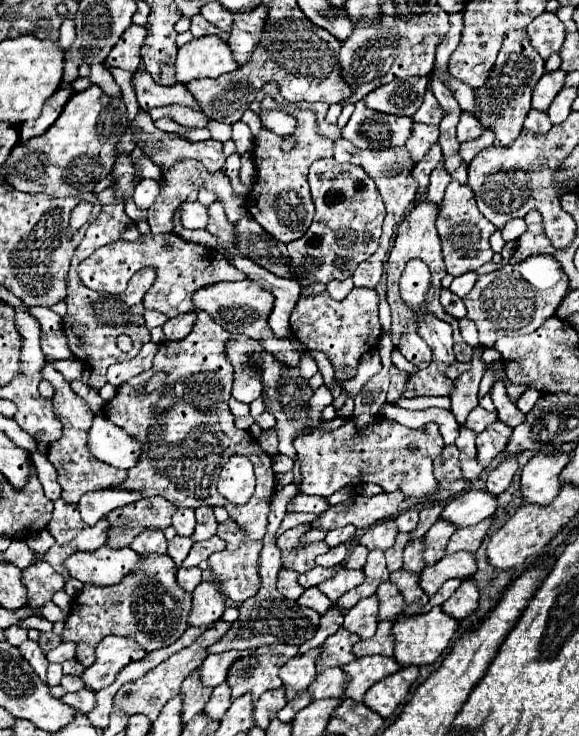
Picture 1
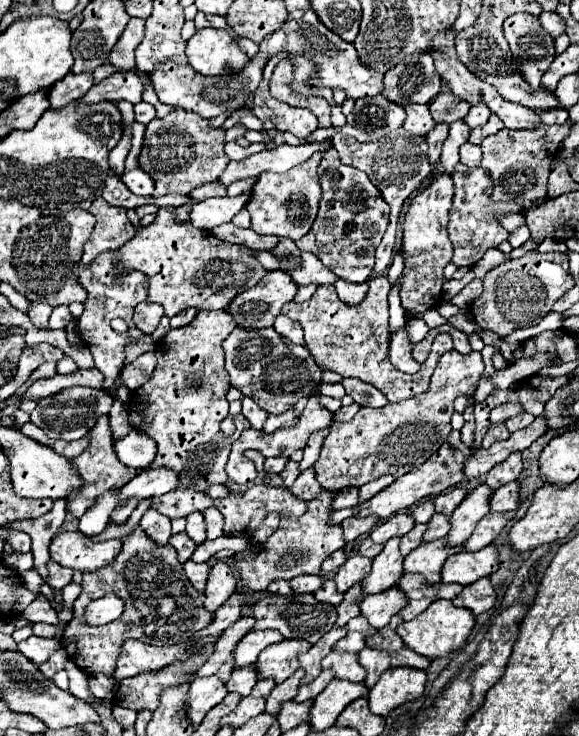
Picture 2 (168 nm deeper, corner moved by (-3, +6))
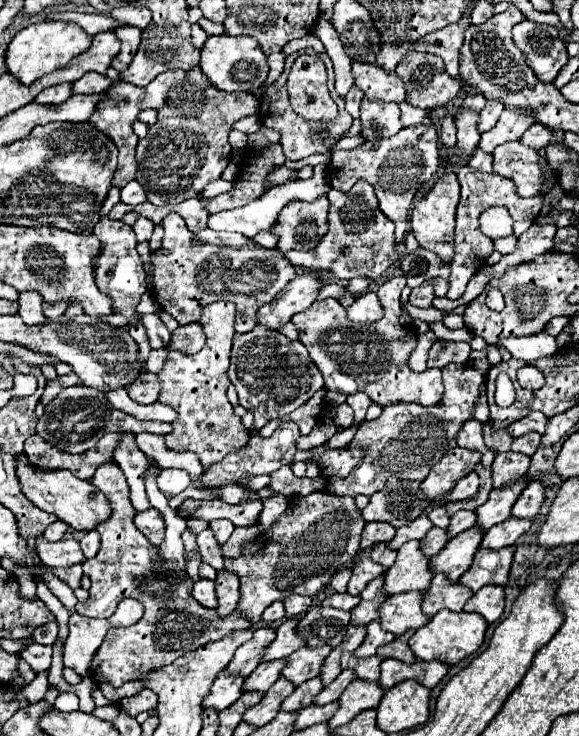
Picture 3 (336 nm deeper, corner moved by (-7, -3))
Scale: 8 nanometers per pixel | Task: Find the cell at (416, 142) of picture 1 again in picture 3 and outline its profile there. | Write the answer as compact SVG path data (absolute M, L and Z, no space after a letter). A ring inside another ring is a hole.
M399 103L399 109L401 109L401 123L403 123L403 127L429 123L429 119L425 117L425 111L419 109L419 107L413 107L409 103Z

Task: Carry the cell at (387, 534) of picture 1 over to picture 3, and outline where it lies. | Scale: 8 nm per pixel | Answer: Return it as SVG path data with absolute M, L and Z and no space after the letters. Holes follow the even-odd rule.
M423 513L423 515L421 515L419 519L415 519L413 523L409 523L409 525L405 525L405 527L397 529L395 539L389 541L387 547L391 547L391 549L397 551L403 543L407 543L407 541L411 541L411 539L423 539L431 527L433 527L433 523L431 523L429 517Z

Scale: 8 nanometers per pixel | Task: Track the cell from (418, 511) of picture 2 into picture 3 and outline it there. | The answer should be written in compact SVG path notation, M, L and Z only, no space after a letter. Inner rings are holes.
M435 505L427 515L429 515L429 519L433 521L435 527L443 527L443 529L449 527L449 513L443 505Z

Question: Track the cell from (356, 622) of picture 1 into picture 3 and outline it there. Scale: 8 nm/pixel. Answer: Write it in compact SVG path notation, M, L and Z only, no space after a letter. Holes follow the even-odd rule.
M407 591L401 595L391 595L379 609L381 613L381 627L385 631L395 633L397 637L403 635L407 629L423 627L429 617L421 611L423 591Z

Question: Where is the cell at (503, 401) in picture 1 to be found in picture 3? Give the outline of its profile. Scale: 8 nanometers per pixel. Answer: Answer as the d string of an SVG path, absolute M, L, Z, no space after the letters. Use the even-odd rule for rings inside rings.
M527 433L523 437L515 437L511 449L513 451L519 451L519 453L523 453L527 457L531 457L537 451L539 443L541 443L541 435L539 433Z

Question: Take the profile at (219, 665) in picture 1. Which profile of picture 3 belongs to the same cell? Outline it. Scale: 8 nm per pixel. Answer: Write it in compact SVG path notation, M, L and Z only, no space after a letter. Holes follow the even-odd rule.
M287 619L281 623L281 627L277 629L277 639L263 653L263 661L283 659L289 657L293 651L305 647L305 639L297 633L297 623L299 619Z

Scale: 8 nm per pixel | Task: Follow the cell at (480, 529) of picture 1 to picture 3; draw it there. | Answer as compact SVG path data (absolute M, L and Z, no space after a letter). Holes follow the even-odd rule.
M509 517L507 521L503 523L497 523L493 525L483 541L481 541L481 547L483 549L501 549L501 547L509 547L509 545L515 545L515 541L529 531L531 527L531 519L517 519L517 517Z

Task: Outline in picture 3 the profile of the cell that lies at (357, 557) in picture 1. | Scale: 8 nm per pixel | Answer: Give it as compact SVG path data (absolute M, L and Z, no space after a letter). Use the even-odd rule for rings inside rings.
M379 543L373 547L371 551L371 559L381 563L383 567L391 567L395 563L395 557L397 557L397 551L391 551L385 543Z

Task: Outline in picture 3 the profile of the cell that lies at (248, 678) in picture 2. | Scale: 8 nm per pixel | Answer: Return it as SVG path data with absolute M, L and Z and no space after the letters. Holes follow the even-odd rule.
M287 659L259 663L257 669L245 679L245 687L243 687L243 689L245 689L245 691L265 693L265 691L281 677L281 671L285 669L285 663L287 663Z

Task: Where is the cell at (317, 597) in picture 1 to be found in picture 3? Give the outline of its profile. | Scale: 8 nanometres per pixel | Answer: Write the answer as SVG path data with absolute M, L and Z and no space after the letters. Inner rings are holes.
M333 593L333 595L325 597L325 601L323 601L325 607L335 607L335 609L343 609L343 611L351 611L359 603L361 603L361 597L353 597L349 593Z

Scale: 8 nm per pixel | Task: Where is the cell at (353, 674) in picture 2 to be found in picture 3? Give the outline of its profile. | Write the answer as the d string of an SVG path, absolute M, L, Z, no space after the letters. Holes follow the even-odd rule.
M373 655L367 659L357 659L357 663L353 663L353 669L359 679L377 681L379 679L379 663L383 663L383 661L385 659L381 659L379 655Z

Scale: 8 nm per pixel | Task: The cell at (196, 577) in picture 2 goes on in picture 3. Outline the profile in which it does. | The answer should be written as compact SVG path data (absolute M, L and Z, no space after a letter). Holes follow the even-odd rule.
M199 579L195 585L193 585L193 597L209 607L209 609L215 609L217 607L217 595L215 595L215 583L209 581L209 579Z

